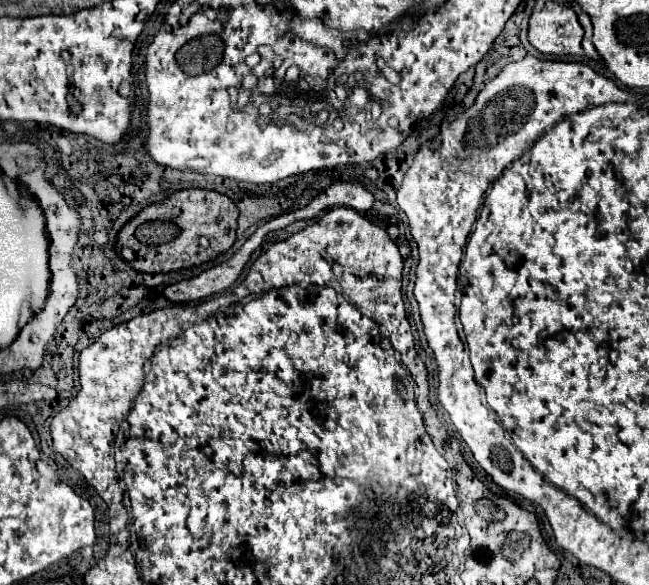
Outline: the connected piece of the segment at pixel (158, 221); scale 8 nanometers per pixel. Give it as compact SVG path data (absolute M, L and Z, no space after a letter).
M182 189L168 199L154 203L142 209L136 217L132 217L118 233L116 247L130 247L136 253L136 261L130 263L136 271L146 273L168 273L184 267L202 265L212 261L216 255L228 251L236 239L236 221L238 221L238 207L222 193L206 191L206 189Z

